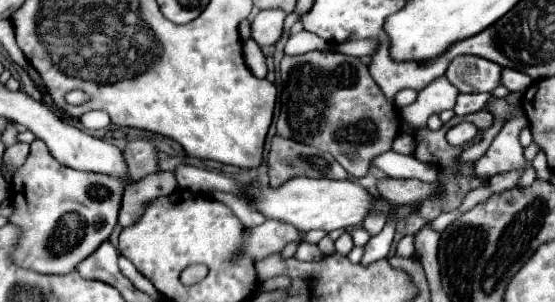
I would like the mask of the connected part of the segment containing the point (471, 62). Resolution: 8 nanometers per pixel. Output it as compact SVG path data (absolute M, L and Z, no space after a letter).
M461 55L451 61L445 77L461 93L489 93L501 85L501 71L501 65L495 65L493 61L475 55Z

